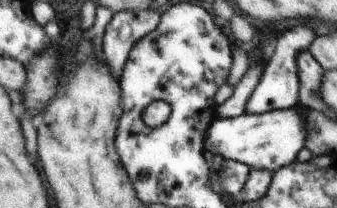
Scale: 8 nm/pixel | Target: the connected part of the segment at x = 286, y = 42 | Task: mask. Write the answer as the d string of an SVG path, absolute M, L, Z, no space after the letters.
M301 23L289 28L276 38L271 50L270 60L268 60L262 78L258 86L253 90L247 104L248 113L264 114L270 111L292 108L299 104L300 81L297 60L302 51L310 50L309 46L316 37L314 28L310 28L308 24Z

